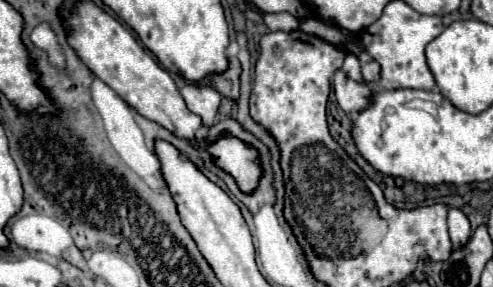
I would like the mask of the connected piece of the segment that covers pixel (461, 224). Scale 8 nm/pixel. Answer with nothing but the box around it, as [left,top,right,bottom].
[448,209,470,249]

